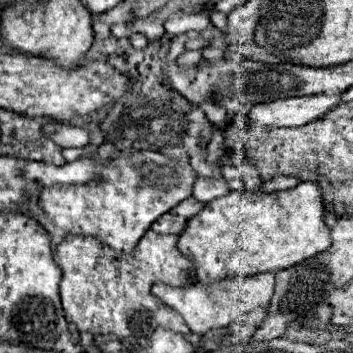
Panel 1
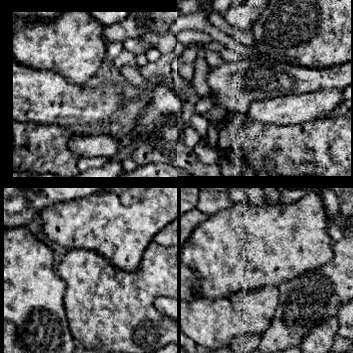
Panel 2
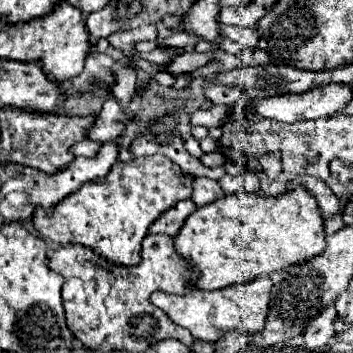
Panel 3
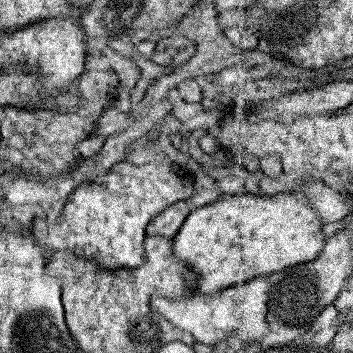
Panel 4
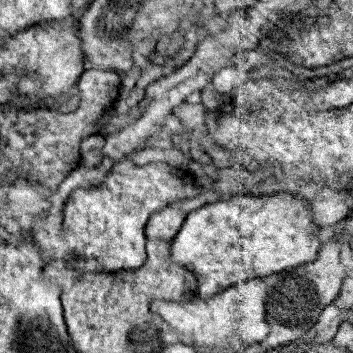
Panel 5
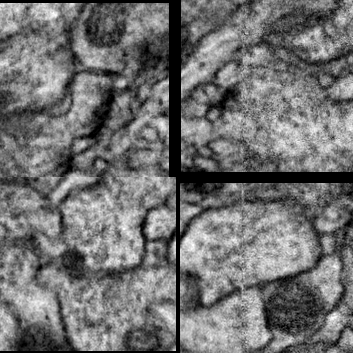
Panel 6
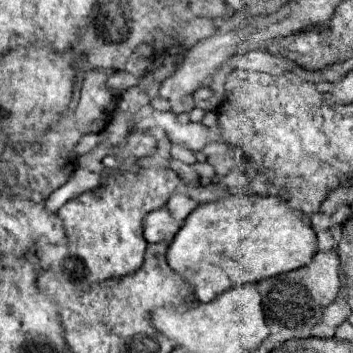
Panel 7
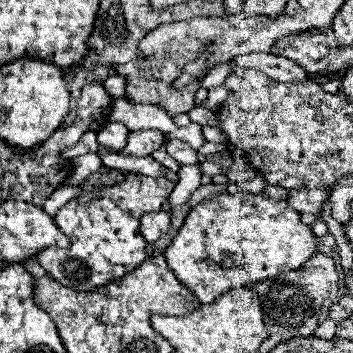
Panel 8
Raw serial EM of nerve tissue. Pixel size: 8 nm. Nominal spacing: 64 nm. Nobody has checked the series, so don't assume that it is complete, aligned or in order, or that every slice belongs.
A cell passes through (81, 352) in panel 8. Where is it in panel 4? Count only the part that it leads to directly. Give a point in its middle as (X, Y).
(108, 311)

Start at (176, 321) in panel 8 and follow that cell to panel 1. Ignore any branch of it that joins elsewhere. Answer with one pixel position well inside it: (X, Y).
(205, 306)

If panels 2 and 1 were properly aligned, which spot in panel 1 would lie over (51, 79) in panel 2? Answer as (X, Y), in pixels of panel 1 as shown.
(38, 68)

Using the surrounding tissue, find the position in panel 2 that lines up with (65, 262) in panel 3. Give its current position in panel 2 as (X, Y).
(69, 273)

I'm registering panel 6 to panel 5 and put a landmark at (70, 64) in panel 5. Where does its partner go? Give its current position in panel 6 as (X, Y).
(62, 66)

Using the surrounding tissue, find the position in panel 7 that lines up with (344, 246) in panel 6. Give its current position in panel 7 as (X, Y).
(341, 240)

